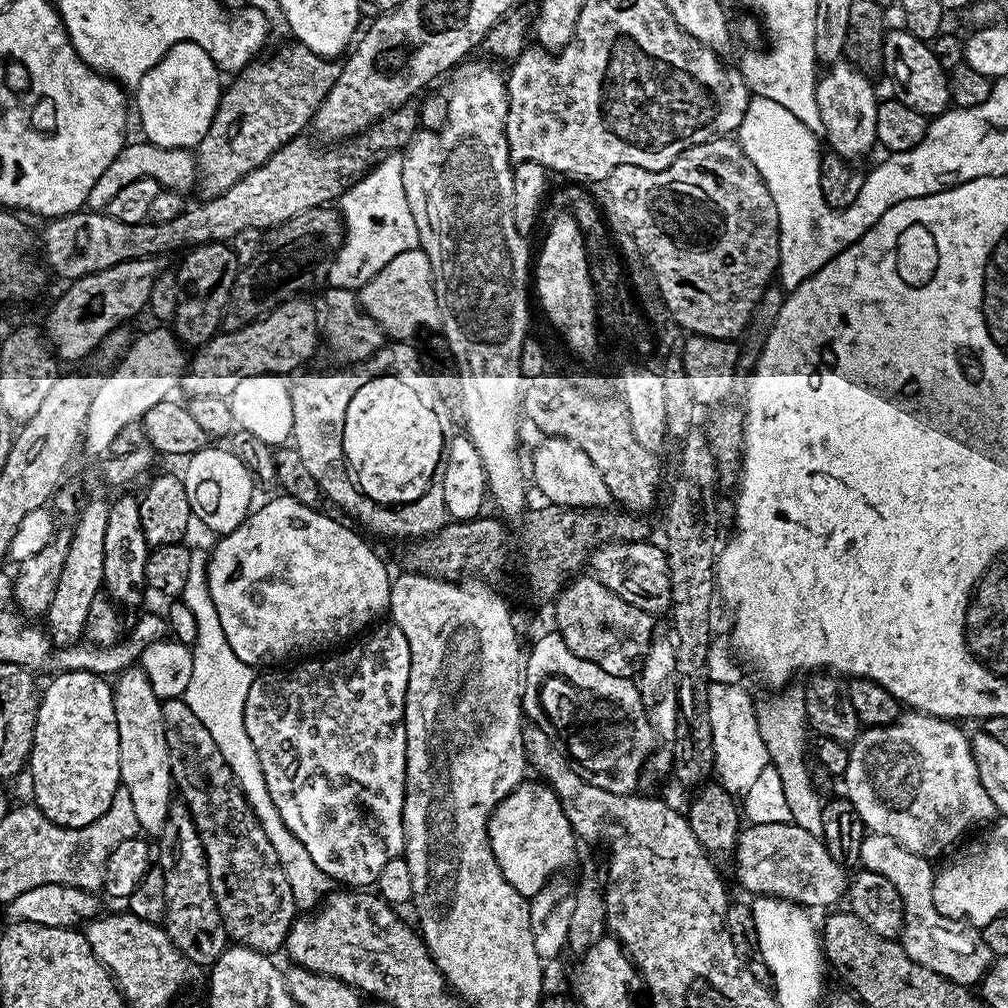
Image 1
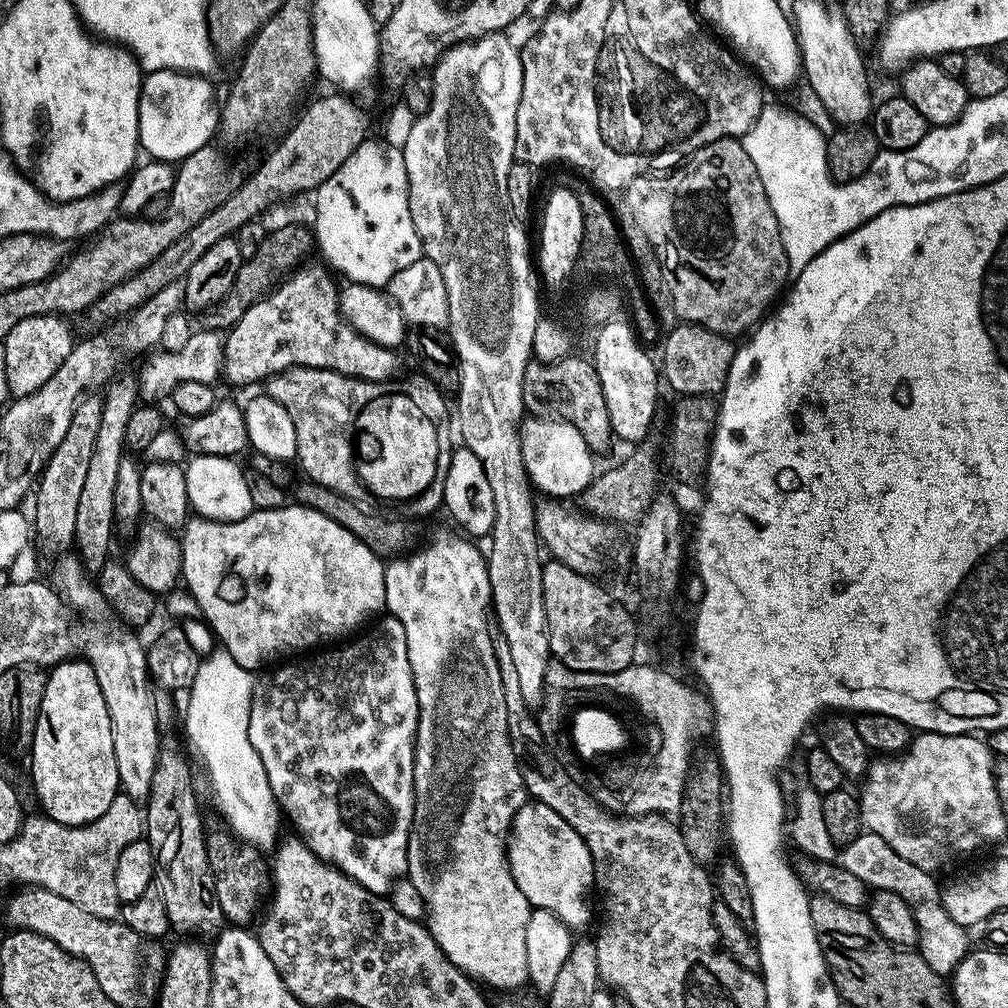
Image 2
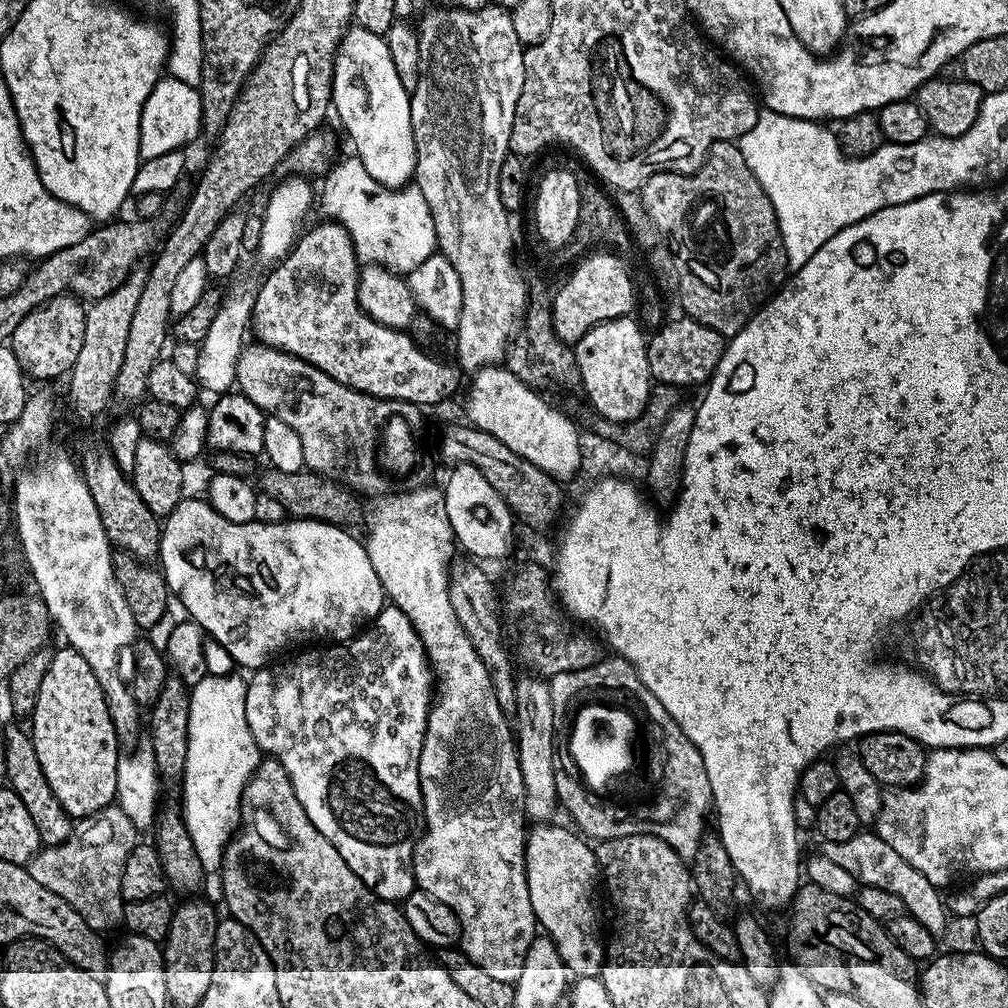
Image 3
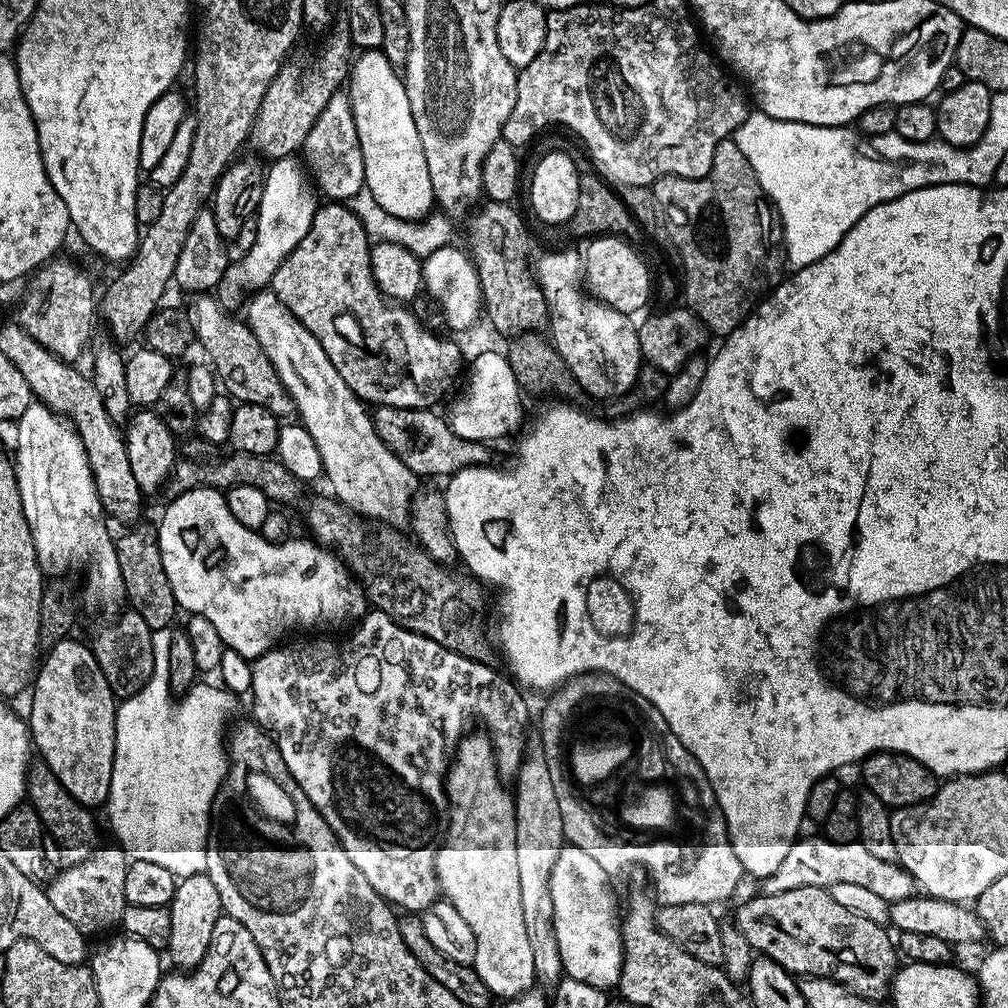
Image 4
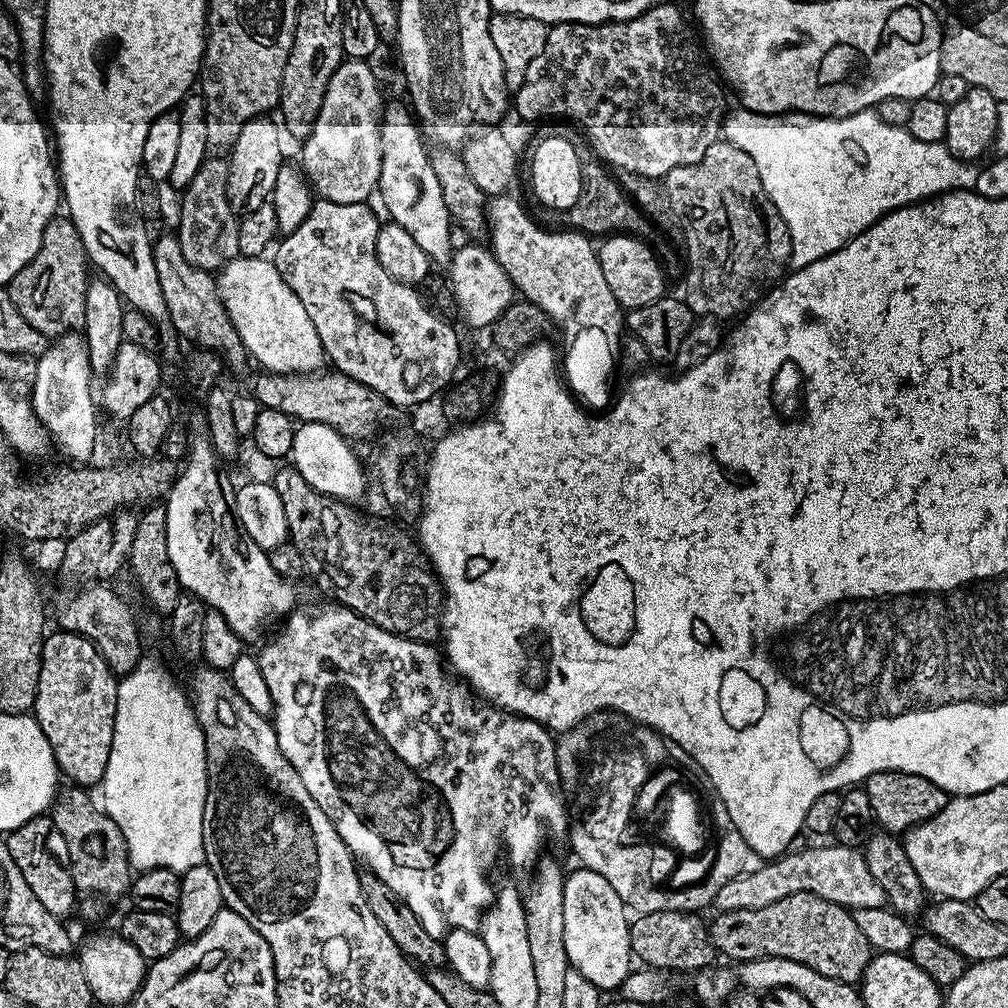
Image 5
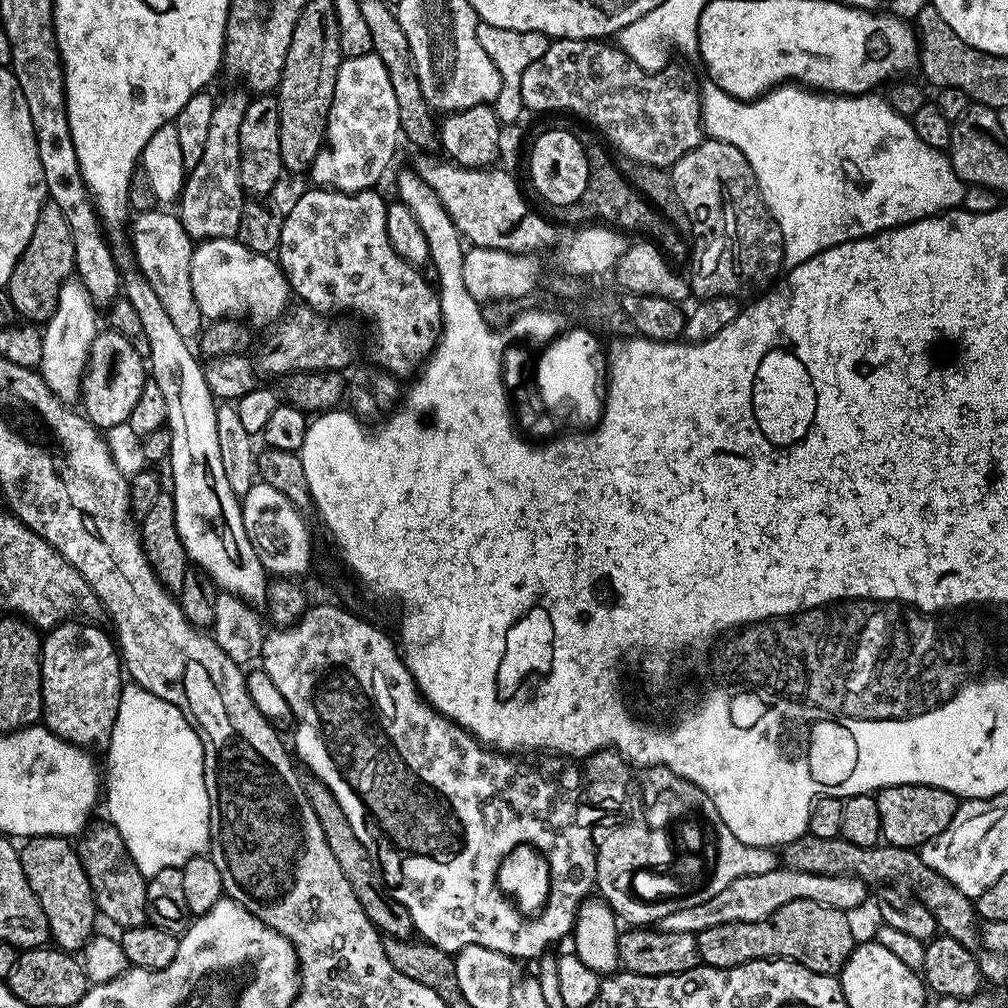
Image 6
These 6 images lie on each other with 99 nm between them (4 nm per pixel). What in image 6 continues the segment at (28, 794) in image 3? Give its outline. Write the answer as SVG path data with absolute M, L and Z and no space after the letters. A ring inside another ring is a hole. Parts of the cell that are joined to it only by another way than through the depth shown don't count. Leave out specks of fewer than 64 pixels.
M103 822L104 824L89 823L88 827L80 833L75 841L74 847L78 858L82 862L82 866L86 870L86 878L90 882L90 890L92 897L96 903L96 911L101 917L104 916L112 924L117 924L117 929L133 928L134 926L142 926L148 923L148 915L146 914L146 886L147 879L138 870L138 866L134 861L129 860L128 851L122 842L122 834L118 834L118 830L111 822Z

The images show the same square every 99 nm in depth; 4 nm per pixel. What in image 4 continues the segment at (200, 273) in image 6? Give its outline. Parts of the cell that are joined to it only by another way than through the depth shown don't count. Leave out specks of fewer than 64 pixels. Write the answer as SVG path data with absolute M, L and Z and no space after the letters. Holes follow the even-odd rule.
M271 290L256 292L247 301L247 310L248 327L251 328L254 338L258 338L266 356L270 358L284 389L292 396L298 416L300 412L299 423L310 434L310 438L314 438L314 446L318 446L320 461L324 466L323 475L326 480L328 476L328 484L332 487L331 495L365 521L379 522L384 526L407 525L412 501L418 491L418 477L377 434L373 413L366 407L365 401L358 399L350 390L350 386L346 386L342 374L334 370L334 362L326 358L326 350L322 350L318 338L314 338L314 334L310 334L310 330L306 330L306 326L302 326L298 318L294 318L292 311Z

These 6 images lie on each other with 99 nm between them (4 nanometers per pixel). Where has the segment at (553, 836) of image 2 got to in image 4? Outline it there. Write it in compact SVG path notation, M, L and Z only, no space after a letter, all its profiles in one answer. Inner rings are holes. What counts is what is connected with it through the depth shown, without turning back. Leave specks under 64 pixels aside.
M572 844L560 849L558 862L554 862L554 870L550 870L554 934L558 938L558 954L562 954L563 975L605 990L619 985L624 961L622 920L619 915L616 917L612 884L598 860Z

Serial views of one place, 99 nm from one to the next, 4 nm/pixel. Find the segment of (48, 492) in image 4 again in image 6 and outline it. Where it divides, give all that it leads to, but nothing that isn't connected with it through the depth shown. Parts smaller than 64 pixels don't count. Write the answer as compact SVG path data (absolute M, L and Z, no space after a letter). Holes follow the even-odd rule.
M70 278L61 286L54 314L43 325L42 362L38 369L40 377L50 386L52 393L65 402L76 402L82 396L84 369L88 366L88 351L98 331L98 310L90 294L80 285L79 279Z

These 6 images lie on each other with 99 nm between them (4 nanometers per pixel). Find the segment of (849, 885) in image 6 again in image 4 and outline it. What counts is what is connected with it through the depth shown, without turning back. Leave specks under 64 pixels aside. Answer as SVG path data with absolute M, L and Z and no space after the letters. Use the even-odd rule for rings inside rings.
M823 838L817 840L797 839L790 846L786 859L778 865L774 874L763 877L763 891L767 894L778 894L782 890L794 890L798 886L818 886L829 889L834 883L850 883L866 886L871 893L885 898L903 898L917 891L915 880L899 863L874 858L870 850L862 843L835 844Z

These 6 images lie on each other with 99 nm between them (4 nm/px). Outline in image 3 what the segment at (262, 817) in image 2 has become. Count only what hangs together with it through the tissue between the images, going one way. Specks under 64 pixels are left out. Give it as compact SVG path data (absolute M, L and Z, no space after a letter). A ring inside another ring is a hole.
M238 674L207 675L191 689L188 749L182 773L182 815L200 864L208 874L221 867L224 850L240 822L240 800L244 797L244 788L262 759L246 722L247 689L245 677Z

